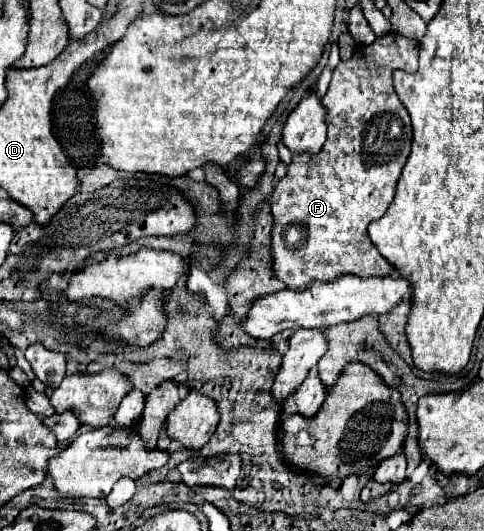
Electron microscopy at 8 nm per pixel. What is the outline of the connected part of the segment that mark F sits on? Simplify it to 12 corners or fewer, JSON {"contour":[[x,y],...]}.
{"contour":[[389,32],[339,62],[327,142],[271,196],[291,290],[387,276],[367,226],[393,200],[411,120]]}

